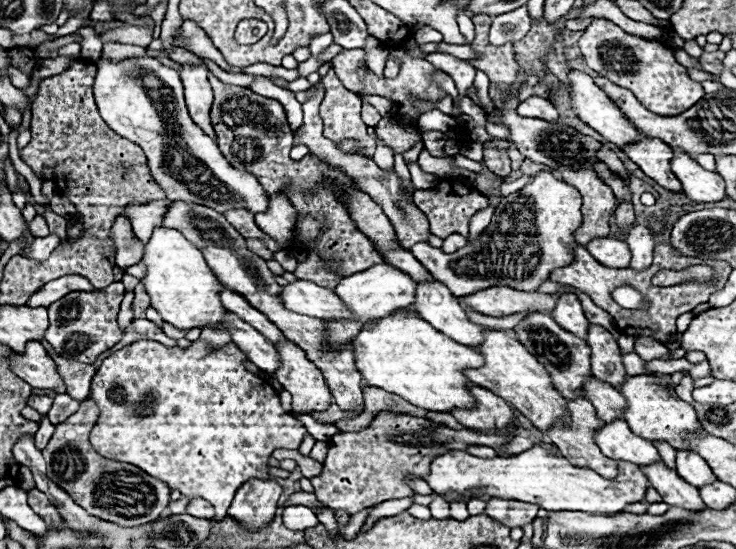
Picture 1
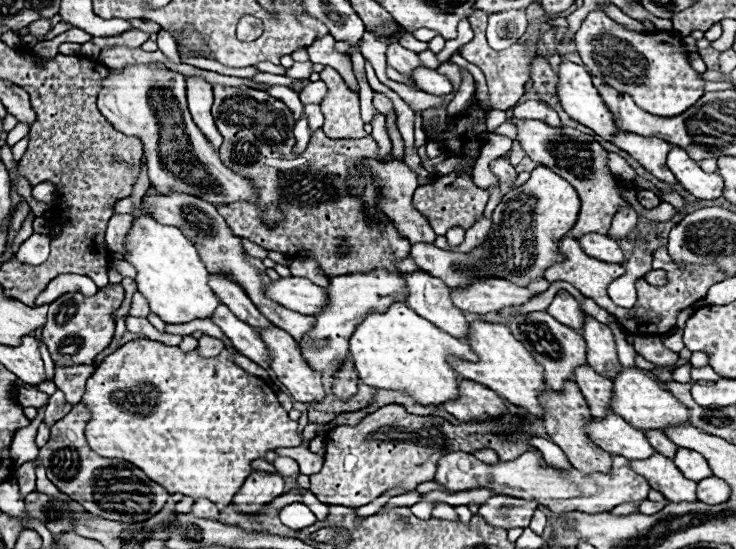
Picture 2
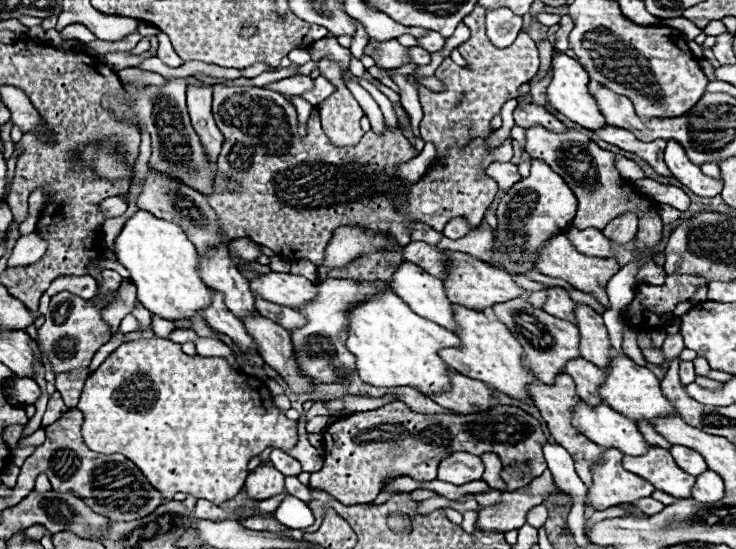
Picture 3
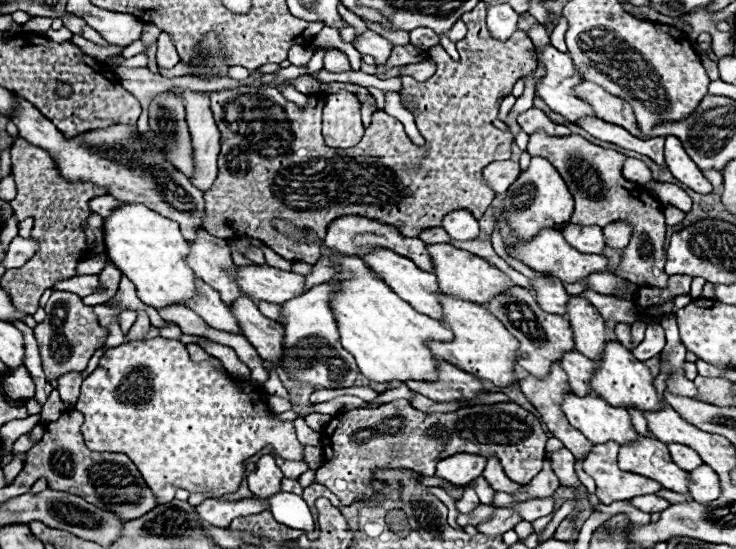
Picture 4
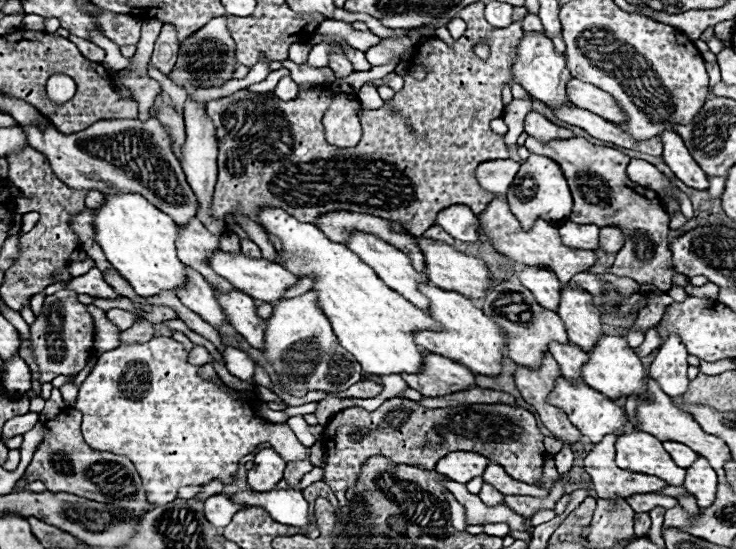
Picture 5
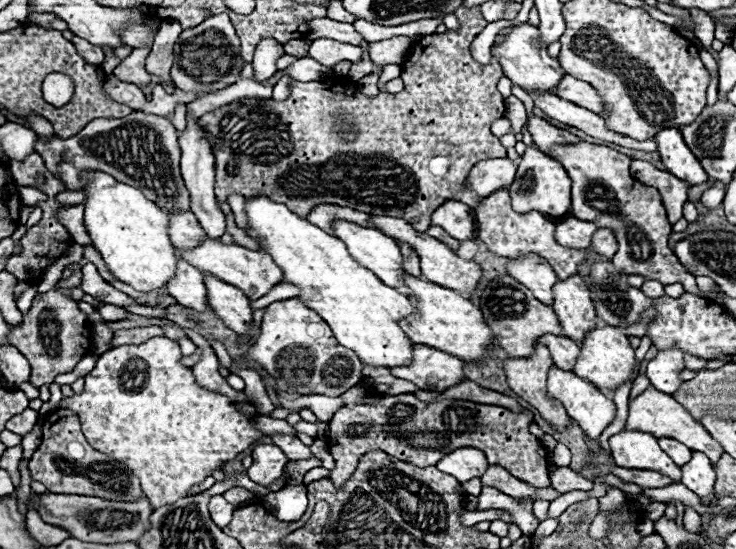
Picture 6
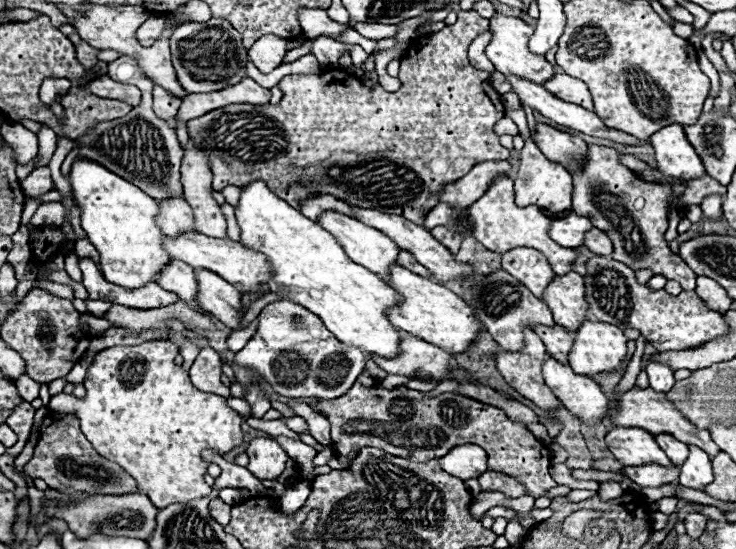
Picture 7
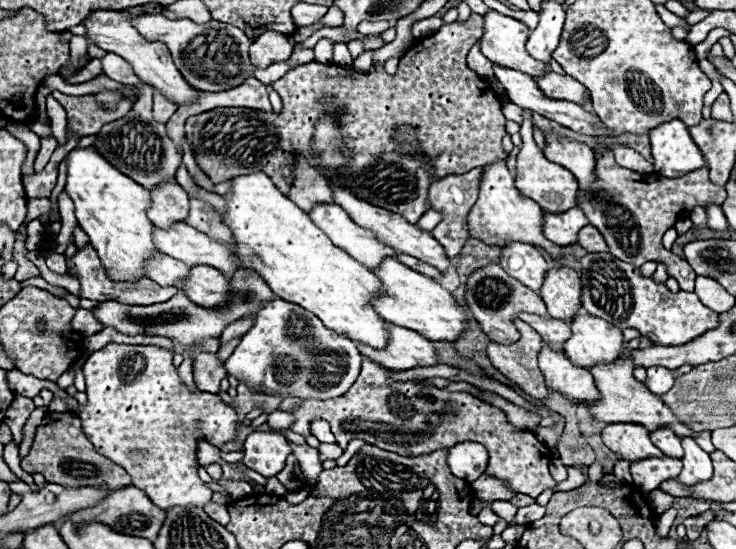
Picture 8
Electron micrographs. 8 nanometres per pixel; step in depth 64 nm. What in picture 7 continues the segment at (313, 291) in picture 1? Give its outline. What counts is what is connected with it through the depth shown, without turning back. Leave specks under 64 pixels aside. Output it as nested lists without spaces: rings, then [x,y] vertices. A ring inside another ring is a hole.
[[[184,232],[176,238],[164,236],[162,248],[174,258],[182,260],[192,268],[206,268],[216,274],[220,274],[224,280],[238,284],[240,290],[258,290],[260,284],[268,282],[268,274],[272,274],[272,268],[268,266],[268,260],[264,254],[256,254],[254,250],[244,250],[240,242],[234,240],[220,240],[220,238],[210,238],[200,232]]]

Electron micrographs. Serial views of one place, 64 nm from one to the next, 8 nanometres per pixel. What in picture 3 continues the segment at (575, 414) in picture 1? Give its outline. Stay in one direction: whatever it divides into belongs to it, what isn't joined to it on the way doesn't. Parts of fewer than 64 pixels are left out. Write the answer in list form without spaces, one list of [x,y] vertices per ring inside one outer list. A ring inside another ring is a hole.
[[[558,374],[554,384],[528,384],[526,390],[528,390],[528,394],[530,394],[534,406],[540,410],[540,414],[542,414],[542,418],[544,418],[544,422],[546,422],[550,434],[552,434],[552,438],[572,454],[572,458],[574,458],[574,462],[576,462],[576,472],[578,472],[578,476],[580,476],[582,482],[590,488],[590,486],[592,486],[590,466],[592,466],[592,462],[596,462],[596,460],[600,458],[600,446],[596,446],[594,442],[590,442],[588,438],[584,438],[584,436],[572,426],[570,408],[572,408],[572,402],[576,402],[576,398],[578,398],[572,378],[570,378],[568,374]]]

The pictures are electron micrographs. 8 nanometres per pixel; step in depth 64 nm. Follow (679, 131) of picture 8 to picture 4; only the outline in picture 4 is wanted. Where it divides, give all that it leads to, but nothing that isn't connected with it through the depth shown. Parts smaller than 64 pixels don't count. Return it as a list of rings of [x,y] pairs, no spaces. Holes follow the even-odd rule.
[[[676,136],[666,138],[664,158],[666,158],[666,166],[670,168],[674,178],[678,178],[682,184],[686,184],[688,188],[692,188],[694,192],[700,192],[700,194],[712,192],[712,184],[704,178],[704,174],[692,162],[692,158],[684,152],[684,146]]]

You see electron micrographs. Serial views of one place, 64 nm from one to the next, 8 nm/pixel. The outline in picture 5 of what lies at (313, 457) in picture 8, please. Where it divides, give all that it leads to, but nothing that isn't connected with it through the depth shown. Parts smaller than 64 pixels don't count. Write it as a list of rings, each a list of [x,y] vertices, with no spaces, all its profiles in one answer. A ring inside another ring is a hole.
[[[156,336],[146,344],[122,344],[96,360],[72,404],[74,410],[84,414],[82,434],[86,444],[100,452],[126,456],[136,466],[152,506],[174,502],[182,486],[208,484],[216,478],[228,484],[238,470],[240,458],[254,452],[262,442],[270,442],[286,462],[306,460],[310,456],[310,450],[298,442],[288,424],[268,424],[260,418],[256,402],[252,404],[240,396],[230,396],[216,384],[202,380],[198,366],[188,364],[186,358],[188,354],[182,344],[166,336]]]

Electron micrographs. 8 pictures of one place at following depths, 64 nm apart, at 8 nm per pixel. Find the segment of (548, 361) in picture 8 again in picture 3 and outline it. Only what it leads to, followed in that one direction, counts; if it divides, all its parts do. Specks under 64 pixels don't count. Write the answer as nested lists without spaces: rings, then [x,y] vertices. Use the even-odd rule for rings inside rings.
[[[580,400],[572,408],[572,426],[598,446],[616,446],[624,454],[644,454],[644,446],[648,446],[638,426],[604,402],[590,406]]]

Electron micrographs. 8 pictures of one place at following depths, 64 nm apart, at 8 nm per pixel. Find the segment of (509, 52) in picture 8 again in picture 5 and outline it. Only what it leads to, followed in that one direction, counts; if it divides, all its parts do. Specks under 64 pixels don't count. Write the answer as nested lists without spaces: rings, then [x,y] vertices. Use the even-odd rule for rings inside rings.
[[[524,32],[522,40],[514,50],[516,50],[516,58],[512,64],[512,80],[516,84],[520,84],[532,98],[542,102],[552,102],[552,106],[558,106],[560,102],[568,102],[566,82],[572,76],[566,68],[566,58],[554,52],[554,44],[550,38],[536,32]]]

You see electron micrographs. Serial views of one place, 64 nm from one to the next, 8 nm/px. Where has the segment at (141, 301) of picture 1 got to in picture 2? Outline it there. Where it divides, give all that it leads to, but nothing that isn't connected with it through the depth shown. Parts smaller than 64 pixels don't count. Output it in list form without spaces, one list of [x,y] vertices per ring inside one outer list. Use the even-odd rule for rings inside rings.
[[[136,292],[134,298],[132,298],[132,308],[130,308],[130,314],[136,318],[146,318],[150,314],[148,304],[144,302],[144,298]]]

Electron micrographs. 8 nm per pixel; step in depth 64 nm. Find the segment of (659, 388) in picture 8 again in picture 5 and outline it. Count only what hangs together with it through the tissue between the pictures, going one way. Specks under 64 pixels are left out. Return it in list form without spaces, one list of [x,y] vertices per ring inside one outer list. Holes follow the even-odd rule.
[[[672,336],[660,346],[660,352],[648,368],[648,376],[656,380],[668,396],[680,396],[688,388],[690,380],[686,378],[686,356],[688,352],[684,344]]]

